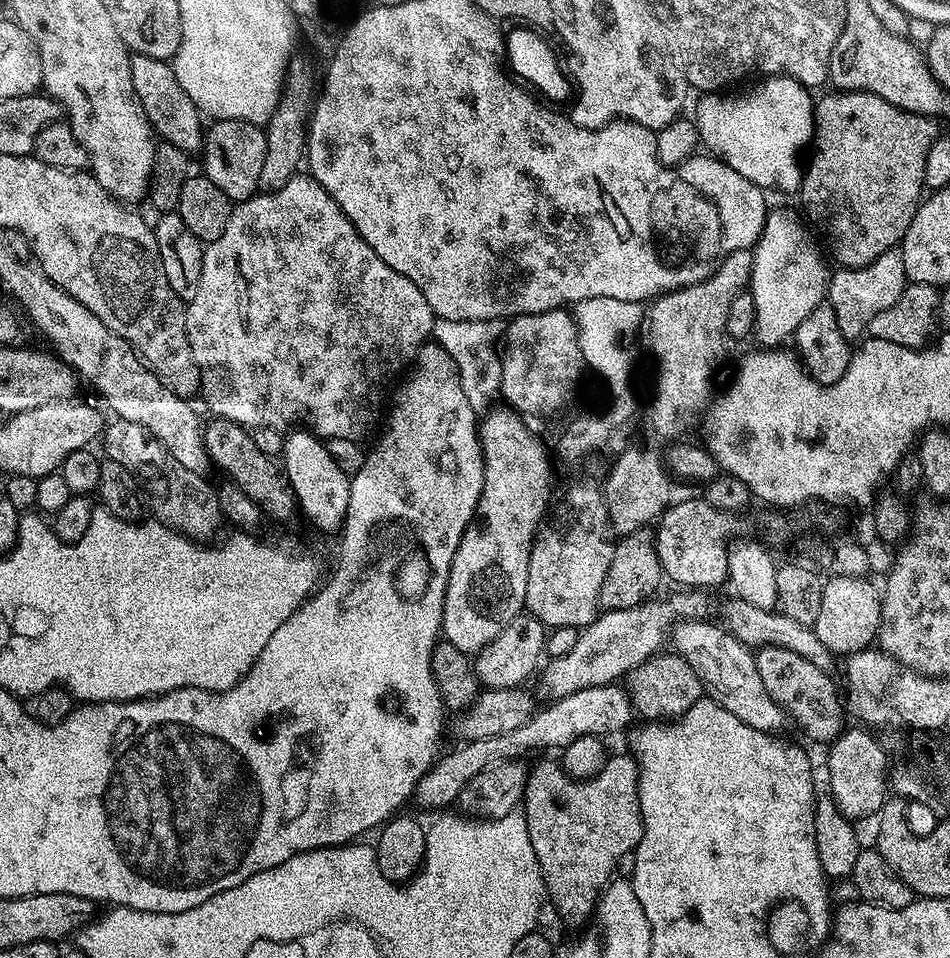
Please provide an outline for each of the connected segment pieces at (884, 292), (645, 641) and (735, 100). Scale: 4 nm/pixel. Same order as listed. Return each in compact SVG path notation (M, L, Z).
M896 248L879 255L864 268L837 269L829 279L826 298L835 311L843 336L850 342L855 341L860 334L862 336L874 315L886 310L901 297L907 283L904 255Z
M679 589L678 593L664 600L649 598L628 609L607 610L599 613L592 623L578 633L576 644L564 656L550 658L542 674L542 686L551 699L560 699L578 690L589 689L590 686L600 686L615 683L623 679L627 672L637 668L642 662L657 655L667 643L671 628L682 619L705 619L709 613L709 596L701 589Z
M772 74L761 84L740 92L737 96L724 96L720 92L701 95L696 104L696 129L700 135L700 144L711 155L729 164L742 178L754 182L758 187L776 192L799 193L802 175L802 153L811 145L814 127L814 96L807 84L800 84L793 76Z

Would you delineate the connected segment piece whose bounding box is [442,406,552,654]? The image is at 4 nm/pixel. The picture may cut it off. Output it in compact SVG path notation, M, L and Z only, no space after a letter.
M511 406L503 407L493 407L478 428L480 450L484 454L484 485L476 514L458 542L446 586L442 636L465 654L482 651L511 619L525 611L527 570L534 537L549 511L548 499L552 496L552 464L543 442L524 425L525 417L521 413Z

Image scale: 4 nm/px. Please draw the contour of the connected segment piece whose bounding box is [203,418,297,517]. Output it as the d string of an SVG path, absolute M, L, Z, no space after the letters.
M219 418L209 419L203 425L205 448L211 463L225 472L231 483L240 487L248 497L260 506L265 517L288 516L297 507L296 495L288 485L288 477L278 467L277 461L271 456L262 454L258 446L254 446L251 431L243 424L235 424Z

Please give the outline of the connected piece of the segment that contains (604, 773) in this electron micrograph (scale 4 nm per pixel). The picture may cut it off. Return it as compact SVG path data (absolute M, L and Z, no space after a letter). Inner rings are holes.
M609 755L601 772L588 780L574 779L557 761L555 764L552 760L540 760L528 768L522 811L526 818L526 830L530 834L530 846L544 879L547 899L550 904L552 900L561 922L572 928L593 919L600 893L613 875L618 858L635 853L644 833L638 802L638 766L635 755L627 755Z

